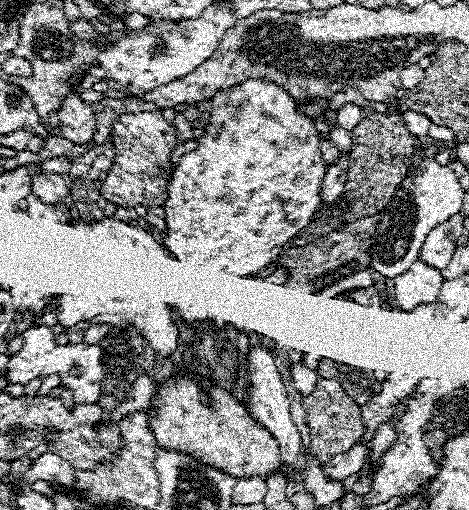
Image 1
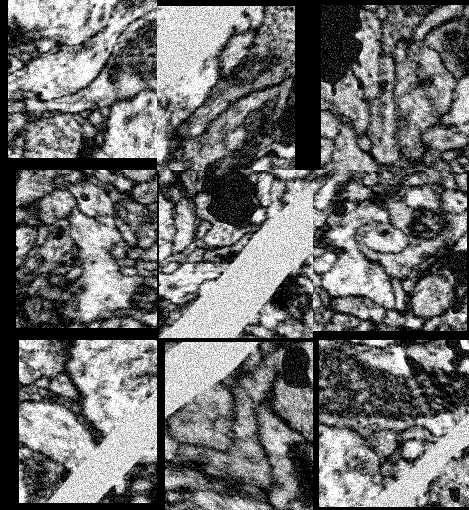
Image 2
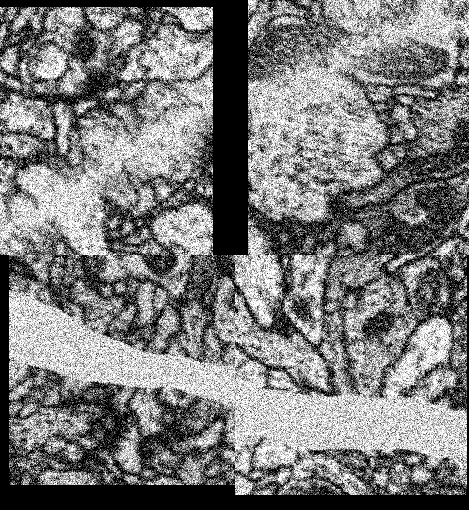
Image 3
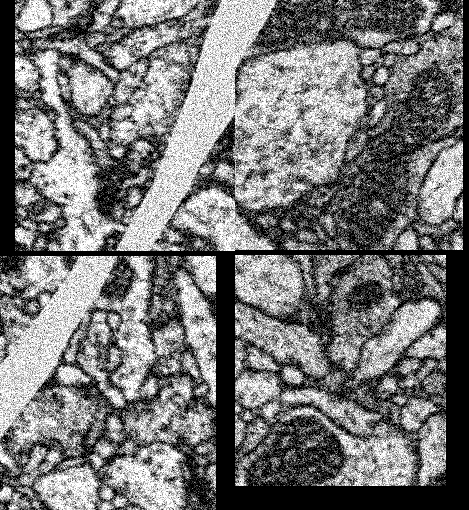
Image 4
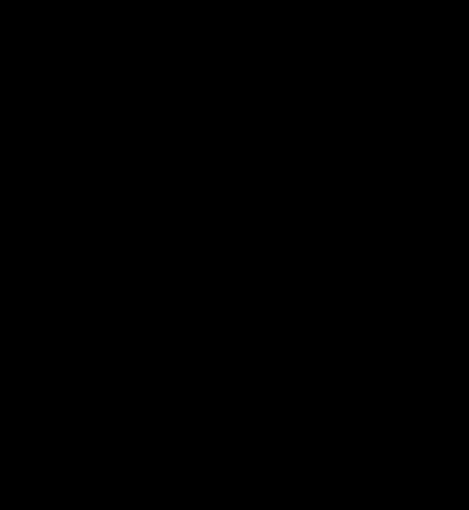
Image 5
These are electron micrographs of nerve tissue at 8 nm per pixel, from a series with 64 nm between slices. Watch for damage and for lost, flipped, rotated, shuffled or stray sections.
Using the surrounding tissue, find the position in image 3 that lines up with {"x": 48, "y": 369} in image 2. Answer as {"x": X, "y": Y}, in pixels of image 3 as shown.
{"x": 193, "y": 171}

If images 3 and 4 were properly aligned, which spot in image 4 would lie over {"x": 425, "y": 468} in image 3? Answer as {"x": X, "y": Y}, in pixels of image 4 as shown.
{"x": 412, "y": 377}

